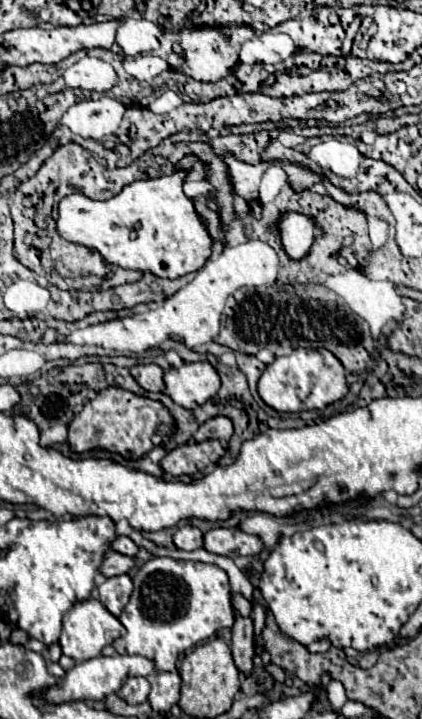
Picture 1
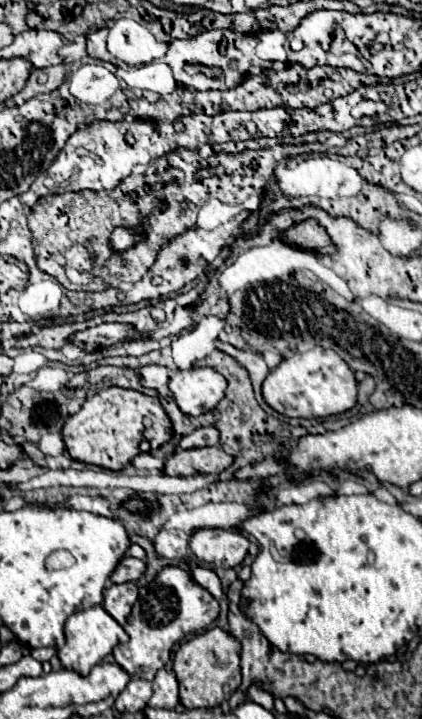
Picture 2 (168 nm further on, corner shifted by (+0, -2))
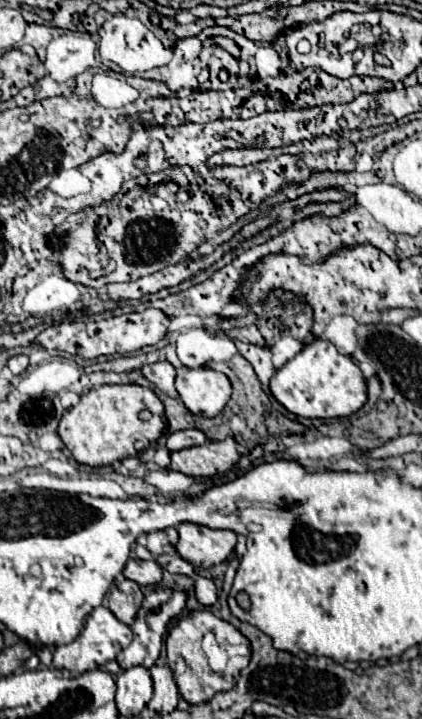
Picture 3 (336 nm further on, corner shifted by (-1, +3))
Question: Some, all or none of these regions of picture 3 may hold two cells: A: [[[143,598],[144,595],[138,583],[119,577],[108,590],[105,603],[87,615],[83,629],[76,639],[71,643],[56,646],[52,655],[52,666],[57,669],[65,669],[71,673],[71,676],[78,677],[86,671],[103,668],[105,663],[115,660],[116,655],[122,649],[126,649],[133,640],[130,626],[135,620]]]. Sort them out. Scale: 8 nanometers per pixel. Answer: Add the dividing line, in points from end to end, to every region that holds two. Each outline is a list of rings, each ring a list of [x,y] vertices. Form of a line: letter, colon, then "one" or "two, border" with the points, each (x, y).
A: two, border (105, 603), (120, 620), (129, 626)

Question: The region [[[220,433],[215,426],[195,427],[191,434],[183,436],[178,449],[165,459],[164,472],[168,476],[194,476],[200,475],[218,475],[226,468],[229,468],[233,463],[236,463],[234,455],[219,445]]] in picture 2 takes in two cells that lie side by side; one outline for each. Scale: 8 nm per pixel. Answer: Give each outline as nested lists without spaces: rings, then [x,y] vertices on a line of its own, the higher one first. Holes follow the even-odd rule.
[[[215,426],[195,427],[191,434],[183,436],[178,444],[179,449],[204,448],[219,445],[220,433]]]
[[[221,446],[176,449],[165,459],[164,472],[168,476],[218,475],[236,463],[234,455]]]

